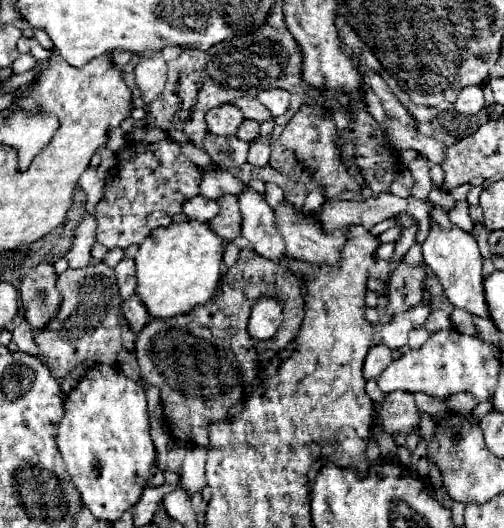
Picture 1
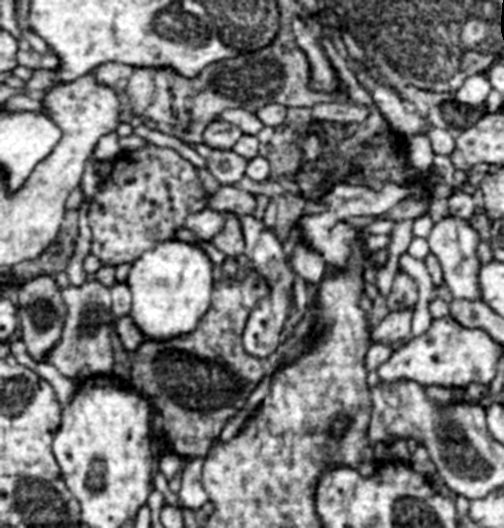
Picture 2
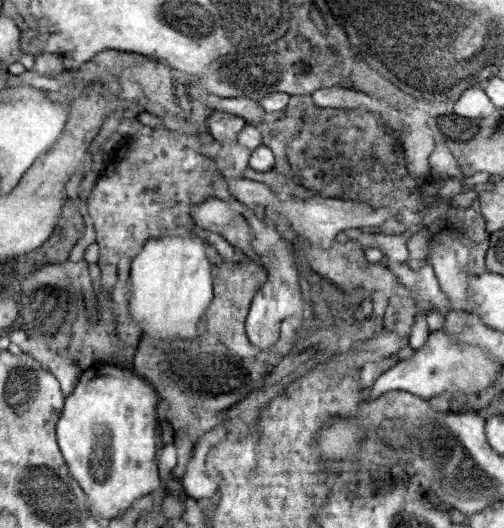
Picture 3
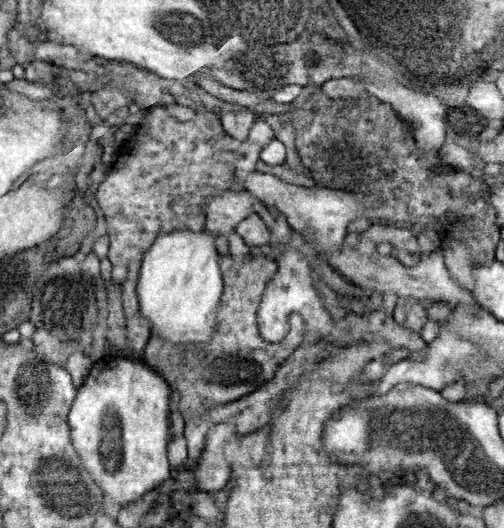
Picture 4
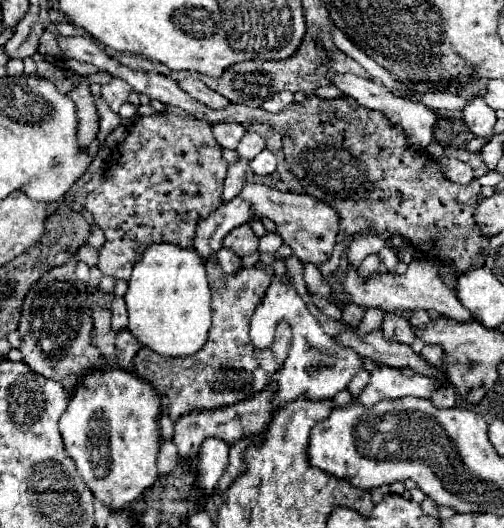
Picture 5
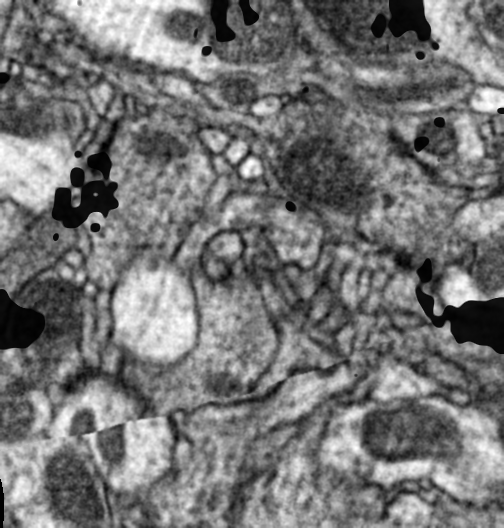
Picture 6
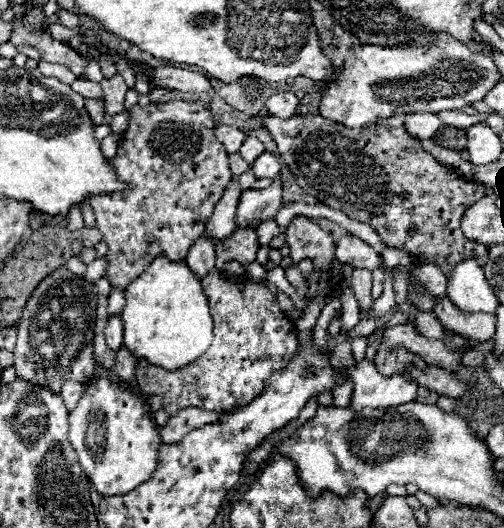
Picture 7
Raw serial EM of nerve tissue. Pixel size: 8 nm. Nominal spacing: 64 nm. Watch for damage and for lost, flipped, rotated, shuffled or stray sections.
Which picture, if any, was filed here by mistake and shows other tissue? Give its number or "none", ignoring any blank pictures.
none

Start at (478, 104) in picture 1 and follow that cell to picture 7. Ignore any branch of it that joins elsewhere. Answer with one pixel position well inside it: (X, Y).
(484, 147)

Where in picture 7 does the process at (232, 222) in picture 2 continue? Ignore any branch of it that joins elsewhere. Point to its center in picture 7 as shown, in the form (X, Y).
(241, 248)

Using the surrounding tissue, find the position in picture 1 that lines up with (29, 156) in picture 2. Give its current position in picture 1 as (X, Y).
(32, 144)

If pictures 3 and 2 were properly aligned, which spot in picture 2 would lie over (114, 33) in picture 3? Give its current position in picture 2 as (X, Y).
(111, 45)

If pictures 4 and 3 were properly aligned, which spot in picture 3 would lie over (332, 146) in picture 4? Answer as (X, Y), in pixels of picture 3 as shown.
(321, 154)

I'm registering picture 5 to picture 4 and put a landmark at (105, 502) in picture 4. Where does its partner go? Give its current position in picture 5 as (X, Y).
(94, 510)

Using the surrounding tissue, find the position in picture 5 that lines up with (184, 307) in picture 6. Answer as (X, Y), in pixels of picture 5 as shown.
(198, 303)

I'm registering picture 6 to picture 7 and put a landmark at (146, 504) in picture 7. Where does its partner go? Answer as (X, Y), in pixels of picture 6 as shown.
(160, 500)

